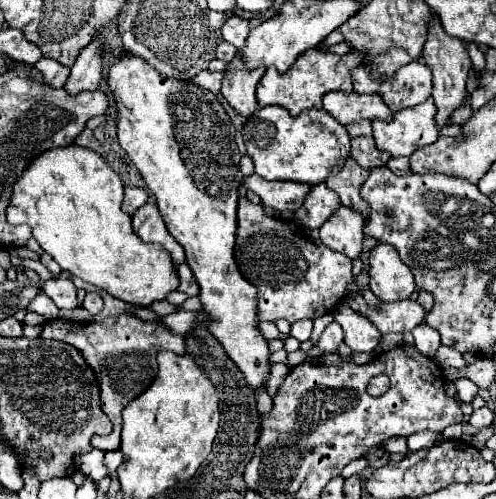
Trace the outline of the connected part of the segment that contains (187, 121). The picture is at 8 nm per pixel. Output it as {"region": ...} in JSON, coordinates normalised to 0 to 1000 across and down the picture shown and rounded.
{"region":[[[248,102],[240,114],[220,122],[216,150],[220,178],[232,194],[236,222],[236,279],[260,319],[272,327],[280,347],[288,351],[296,375],[313,387],[321,423],[341,467],[369,491],[377,527],[405,575],[401,599],[409,607],[409,623],[425,631],[421,663],[438,675],[438,683],[454,695],[458,711],[478,727],[494,764],[506,780],[534,772],[542,752],[542,695],[518,655],[518,579],[494,563],[478,539],[470,519],[474,463],[478,463],[478,399],[482,371],[490,351],[482,343],[482,299],[474,291],[474,255],[454,226],[446,202],[425,182],[373,162],[373,158],[337,158],[325,154],[296,122]]]}

